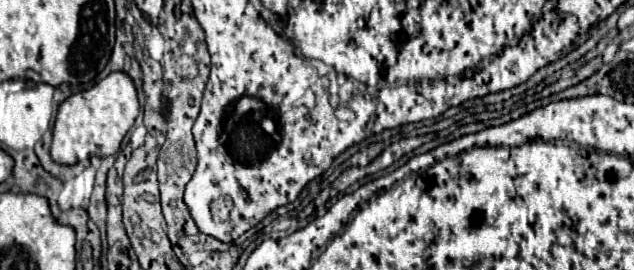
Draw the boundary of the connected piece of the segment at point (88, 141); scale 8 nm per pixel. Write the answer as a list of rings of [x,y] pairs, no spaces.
[[[116,71],[98,81],[94,87],[70,95],[58,109],[52,139],[52,159],[56,163],[74,165],[78,161],[90,159],[92,155],[106,157],[120,149],[124,135],[130,131],[138,117],[138,97],[134,81],[124,73]]]

